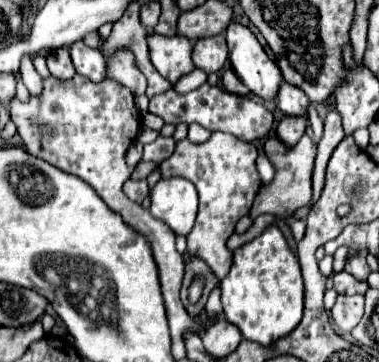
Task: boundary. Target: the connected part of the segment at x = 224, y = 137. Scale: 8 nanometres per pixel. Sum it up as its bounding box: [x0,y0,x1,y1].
[159,134,261,316]

